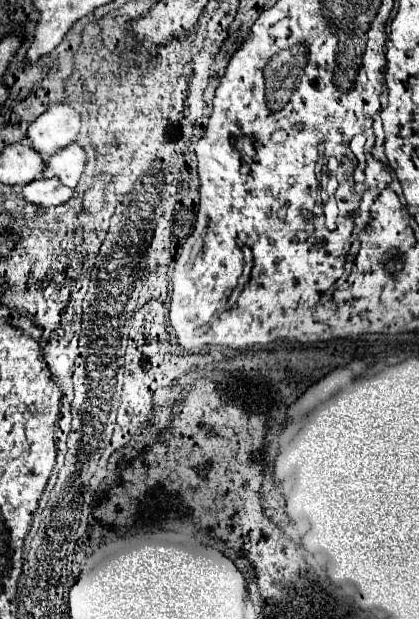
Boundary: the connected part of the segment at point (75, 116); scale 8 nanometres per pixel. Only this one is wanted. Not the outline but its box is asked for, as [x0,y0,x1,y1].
[28,103,82,159]

